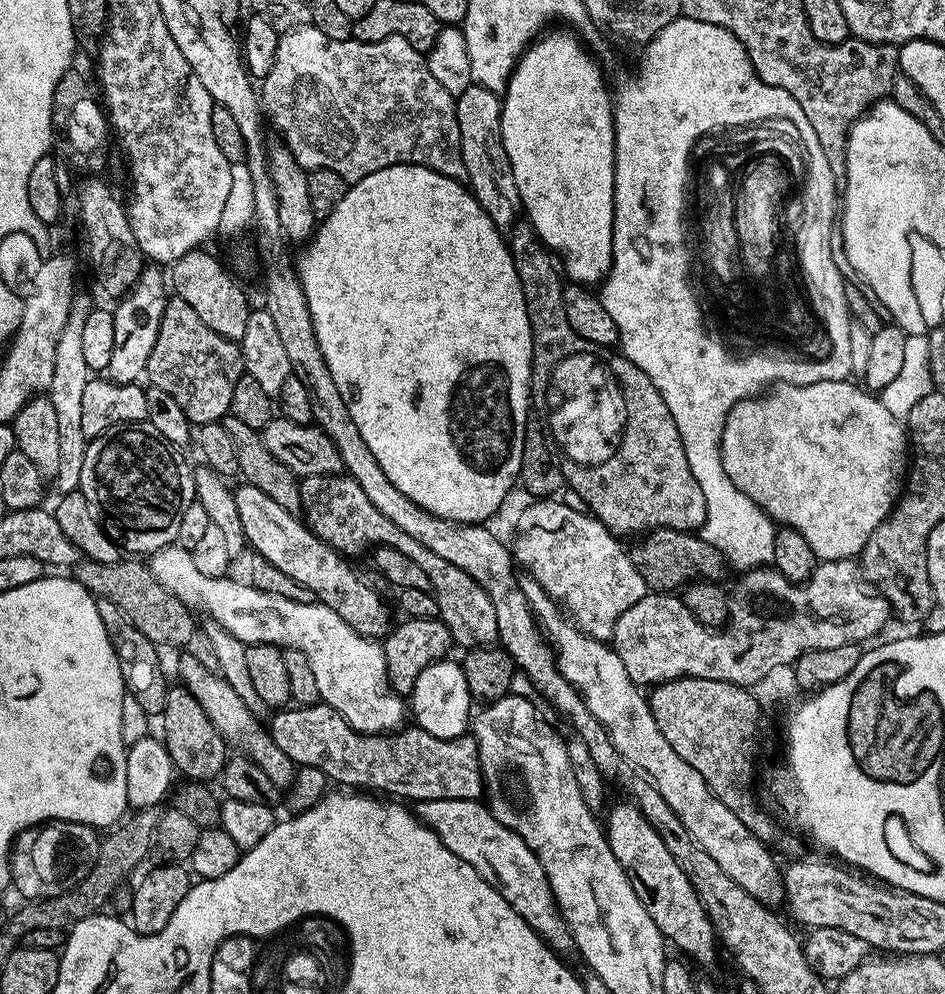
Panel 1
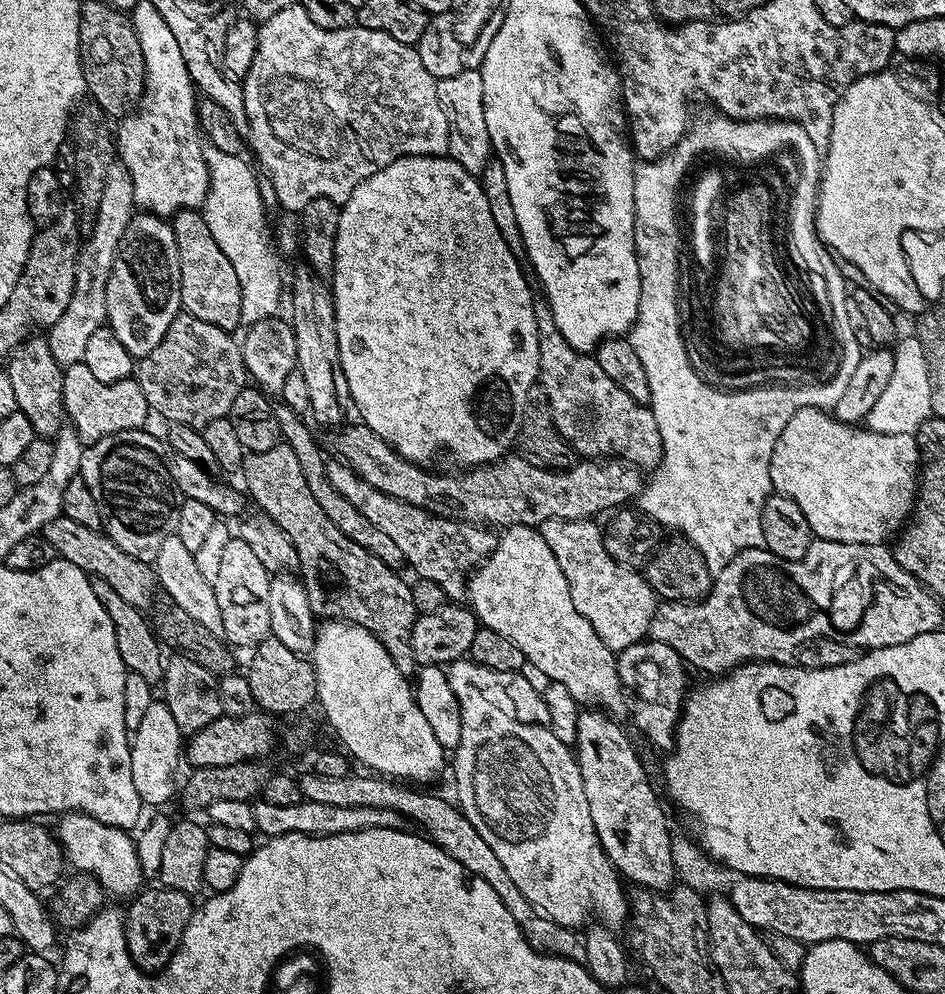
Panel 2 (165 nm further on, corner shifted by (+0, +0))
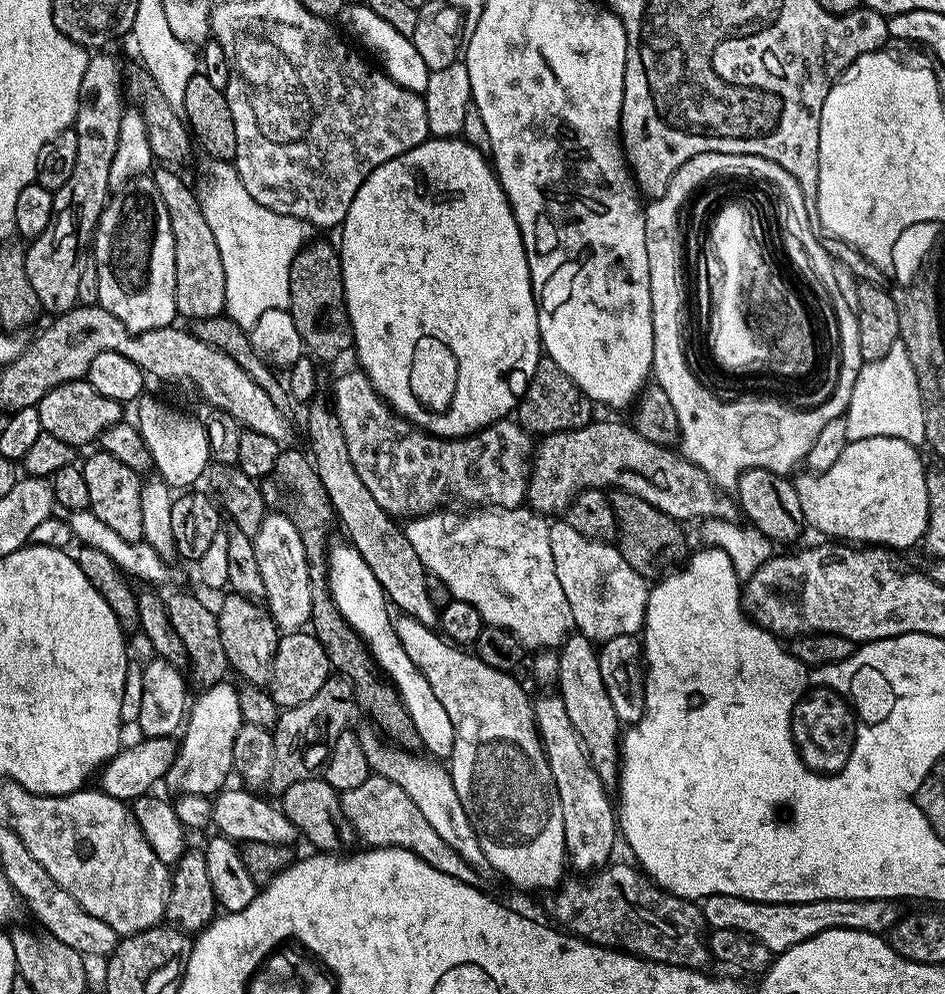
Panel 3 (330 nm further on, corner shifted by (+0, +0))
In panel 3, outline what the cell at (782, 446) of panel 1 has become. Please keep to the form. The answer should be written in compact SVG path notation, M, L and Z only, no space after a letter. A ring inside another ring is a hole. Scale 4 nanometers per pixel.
M866 438L865 440L853 440L842 450L842 455L838 457L838 462L830 466L825 472L815 474L803 474L804 476L795 477L796 493L798 502L802 502L802 514L804 515L805 525L809 529L817 528L821 532L821 537L835 538L840 542L863 542L868 546L883 546L888 550L896 548L912 548L923 541L926 530L928 529L928 472L926 467L920 462L917 445L906 442L902 438Z

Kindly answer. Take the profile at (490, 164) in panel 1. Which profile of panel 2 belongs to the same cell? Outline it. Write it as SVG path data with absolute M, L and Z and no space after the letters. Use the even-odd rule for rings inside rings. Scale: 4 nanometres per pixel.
M465 68L454 78L442 78L436 82L438 86L438 102L442 102L442 110L446 114L446 126L450 134L448 156L458 162L471 174L479 177L493 159L494 153L490 142L490 130L486 130L486 110L484 109L484 91L482 90L482 74L475 68Z

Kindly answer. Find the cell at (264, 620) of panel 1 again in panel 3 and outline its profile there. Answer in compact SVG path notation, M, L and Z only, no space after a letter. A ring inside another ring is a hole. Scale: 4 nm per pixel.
M376 740L363 741L365 754L368 756L371 771L378 776L390 778L390 782L398 782L406 794L410 794L414 806L422 810L426 822L438 830L438 838L450 846L463 858L471 868L484 870L488 868L486 854L482 854L482 846L478 842L478 834L474 834L474 826L470 826L470 818L466 818L466 810L462 810L462 802L458 802L458 794L454 790L451 771L444 768L439 759L429 758L427 755L415 756L412 750L403 747L389 746L387 743L379 744ZM385 744L385 745L384 745ZM392 747L392 748L387 748Z

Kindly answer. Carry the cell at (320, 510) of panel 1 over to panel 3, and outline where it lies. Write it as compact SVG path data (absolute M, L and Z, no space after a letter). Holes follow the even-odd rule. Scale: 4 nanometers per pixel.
M359 370L337 378L330 404L342 426L342 438L346 440L350 462L354 462L354 470L358 470L358 478L362 478L374 502L378 502L378 506L382 506L382 510L386 510L389 516L424 516L427 512L443 509L447 505L444 503L452 499L473 500L476 503L473 505L492 508L519 508L525 503L534 440L515 419L499 420L470 436L434 436L397 414L376 393L368 375Z

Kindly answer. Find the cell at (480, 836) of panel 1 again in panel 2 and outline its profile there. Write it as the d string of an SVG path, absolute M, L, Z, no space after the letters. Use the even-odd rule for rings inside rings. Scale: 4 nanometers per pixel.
M263 798L252 804L256 832L264 838L282 834L306 834L307 836L333 836L347 832L361 832L367 828L403 829L406 821L394 810L382 810L370 806L330 806L323 802L299 800L294 806L274 806Z

